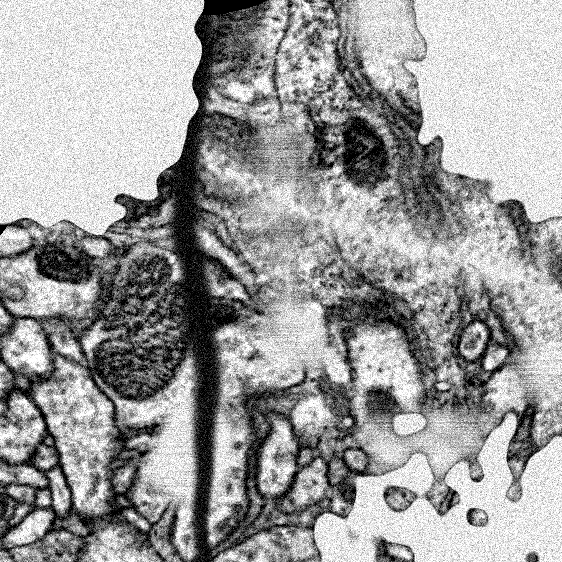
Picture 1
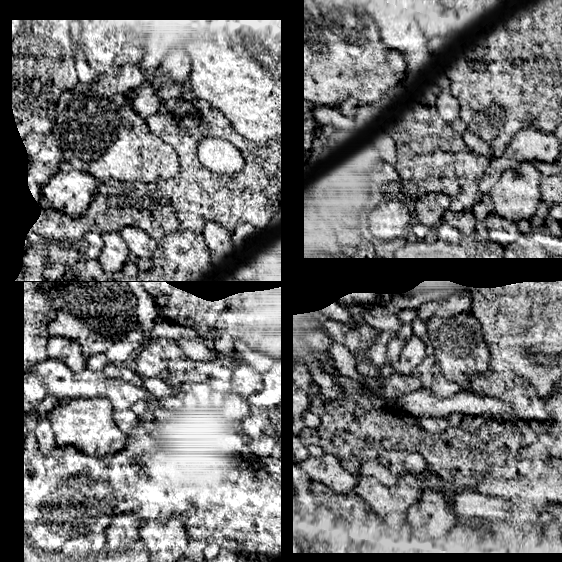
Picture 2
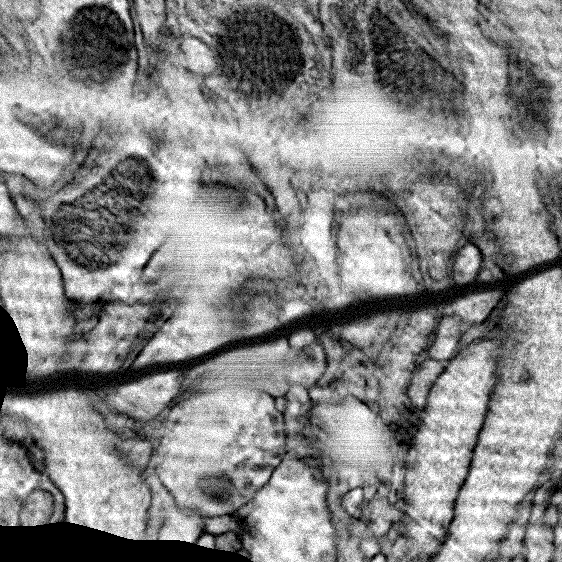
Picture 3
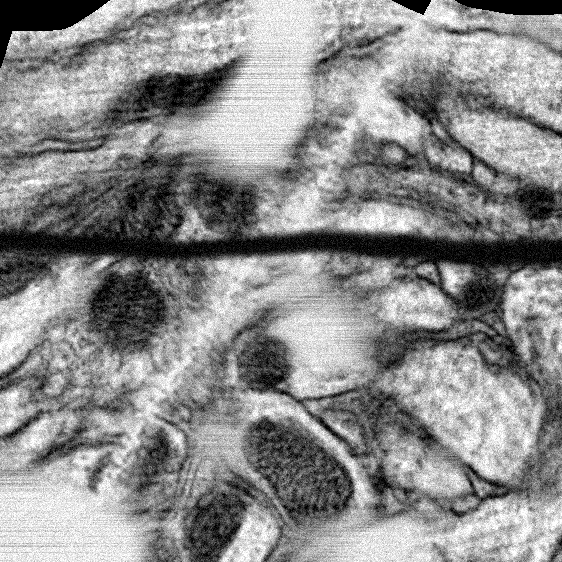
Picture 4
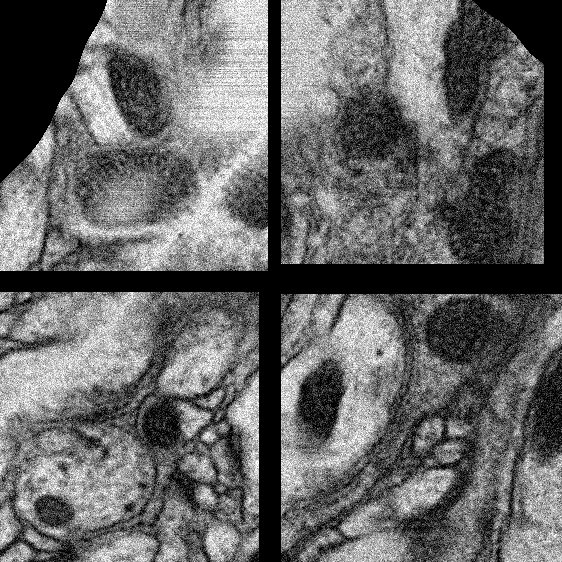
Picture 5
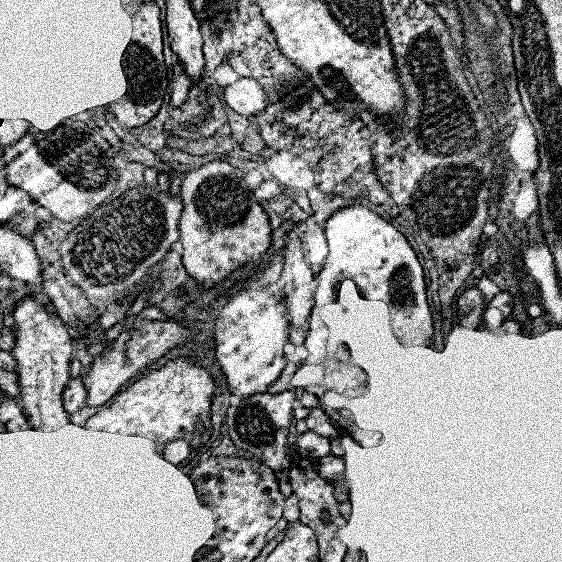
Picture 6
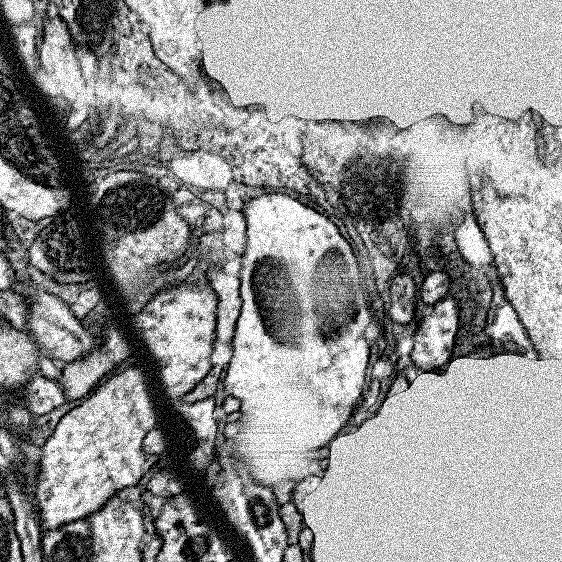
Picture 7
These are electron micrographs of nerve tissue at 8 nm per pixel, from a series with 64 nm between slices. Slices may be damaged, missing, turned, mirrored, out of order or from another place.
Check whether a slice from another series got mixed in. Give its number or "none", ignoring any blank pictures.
2

